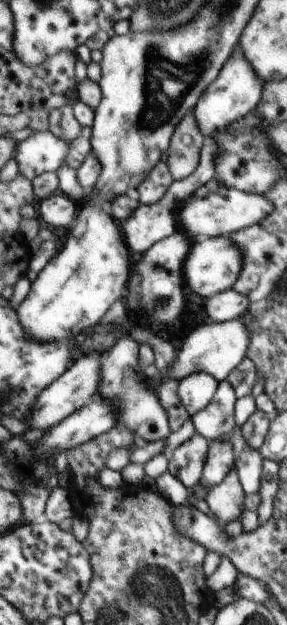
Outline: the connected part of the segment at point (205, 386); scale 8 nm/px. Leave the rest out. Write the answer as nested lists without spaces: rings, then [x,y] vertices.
[[[197,372],[180,380],[177,393],[190,415],[196,414],[214,398],[219,382],[211,374]]]

